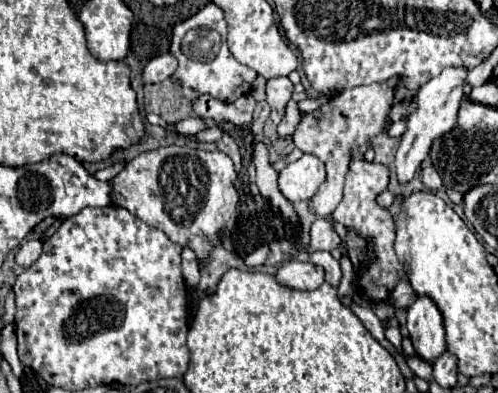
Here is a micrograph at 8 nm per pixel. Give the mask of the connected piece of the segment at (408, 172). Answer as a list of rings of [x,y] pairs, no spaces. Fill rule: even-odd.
[[[455,67],[455,69],[445,69],[443,73],[439,73],[439,77],[433,77],[431,81],[427,81],[427,85],[419,87],[417,109],[407,117],[407,131],[401,135],[401,145],[395,155],[397,181],[401,185],[409,183],[415,177],[419,165],[429,155],[433,141],[443,137],[457,125],[457,111],[459,111],[459,103],[463,99],[461,89],[465,85],[465,79],[467,79],[467,69]]]

